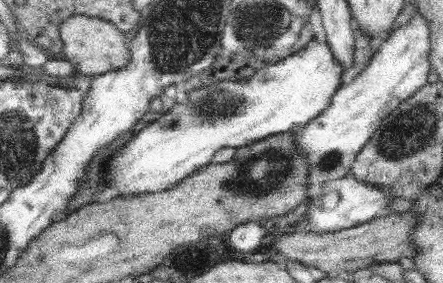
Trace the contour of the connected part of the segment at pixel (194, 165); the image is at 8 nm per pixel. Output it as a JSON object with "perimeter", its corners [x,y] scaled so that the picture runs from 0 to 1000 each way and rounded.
{"perimeter":[[[707,138],[684,173],[648,184],[646,201],[634,212],[607,216],[607,226],[578,247],[558,283],[512,283],[436,314],[420,357],[391,367],[388,385],[345,438],[298,473],[296,502],[260,541],[260,558],[246,565],[237,640],[246,647],[246,661],[264,668],[273,696],[305,700],[397,664],[427,622],[442,618],[442,608],[476,583],[488,544],[508,523],[535,530],[569,512],[612,477],[634,477],[677,452],[720,410],[743,375],[743,357],[767,307],[774,254],[774,230],[747,184],[743,159]]]}

